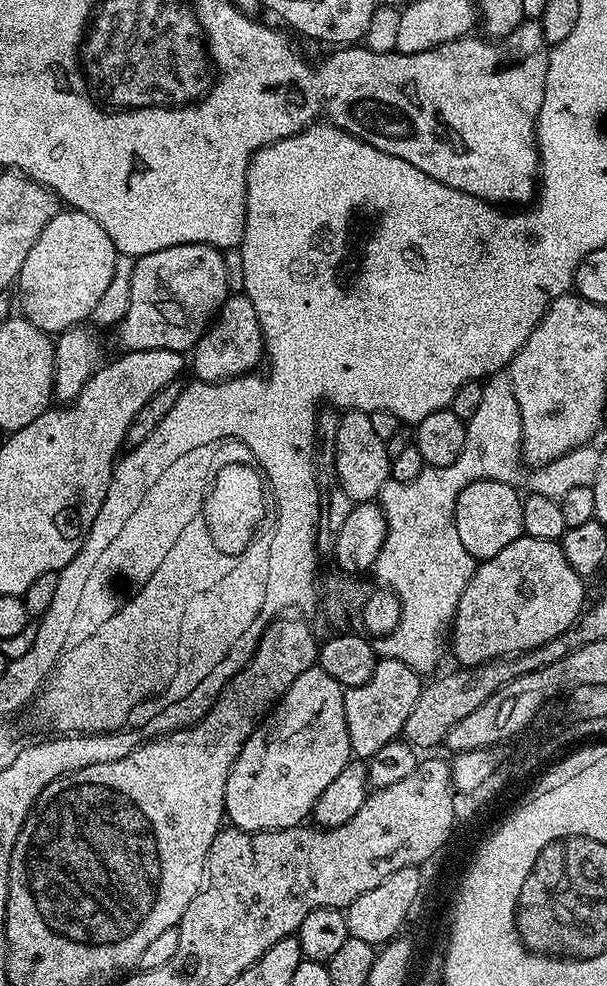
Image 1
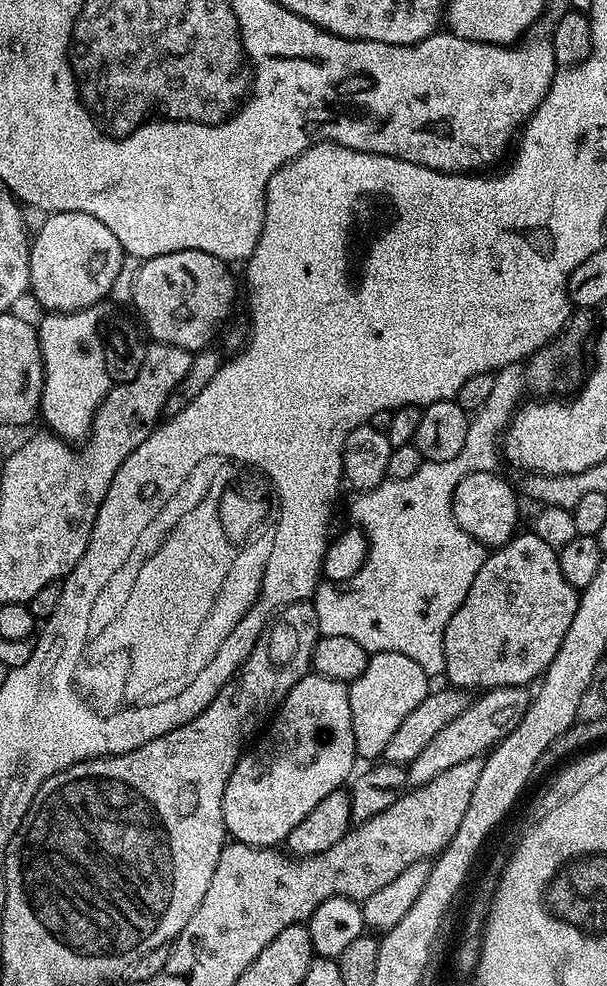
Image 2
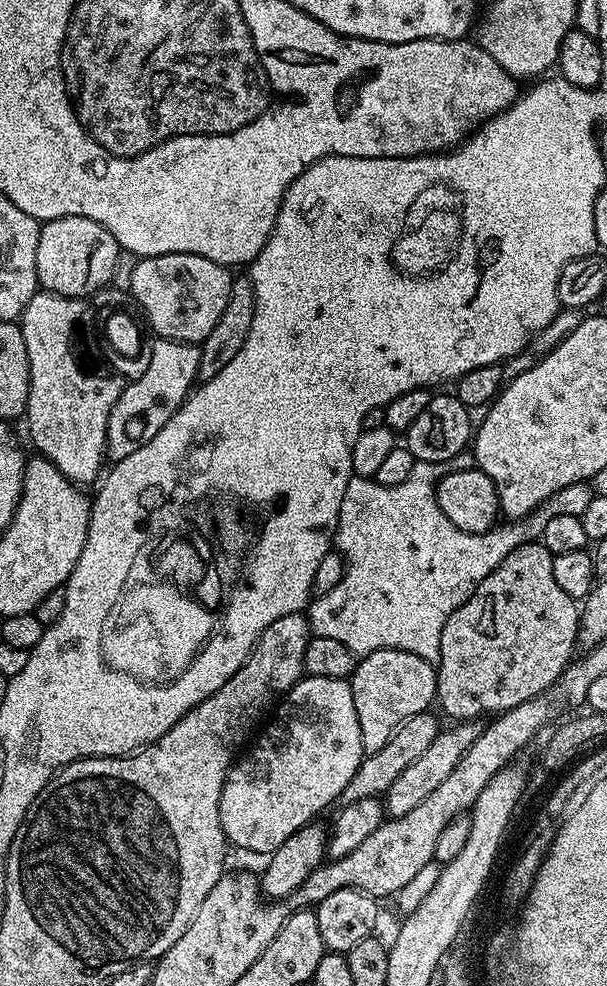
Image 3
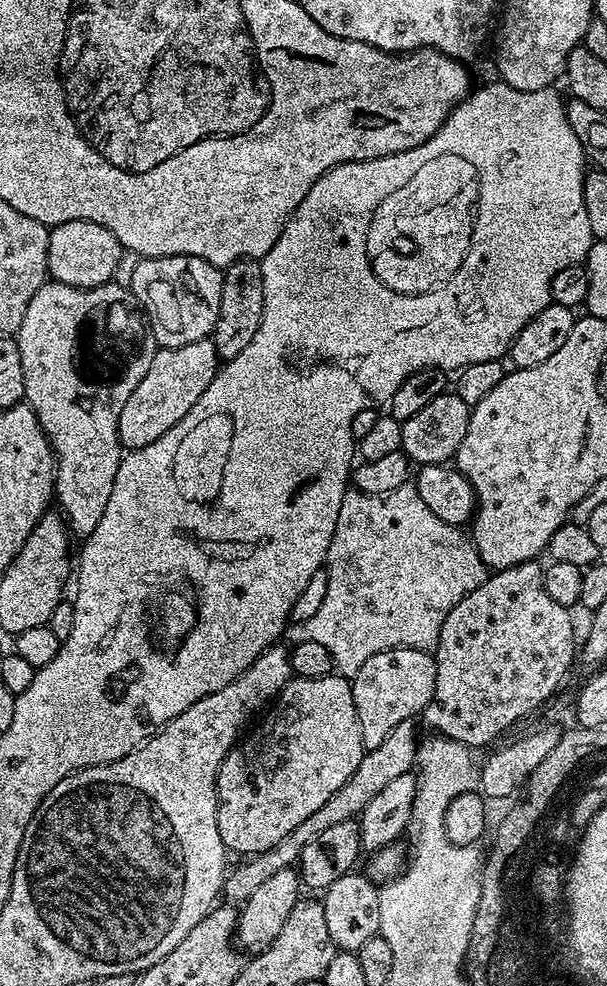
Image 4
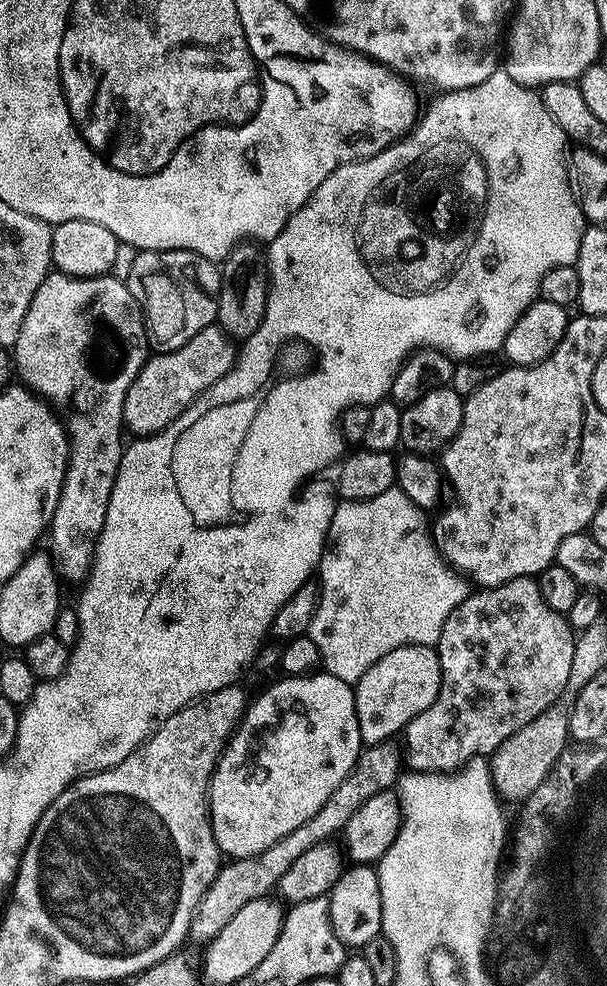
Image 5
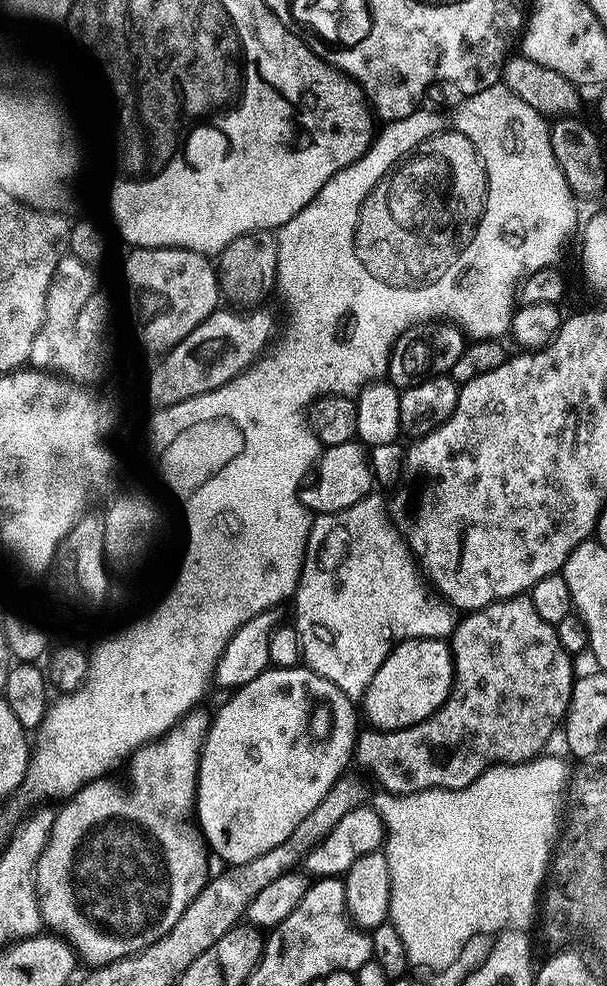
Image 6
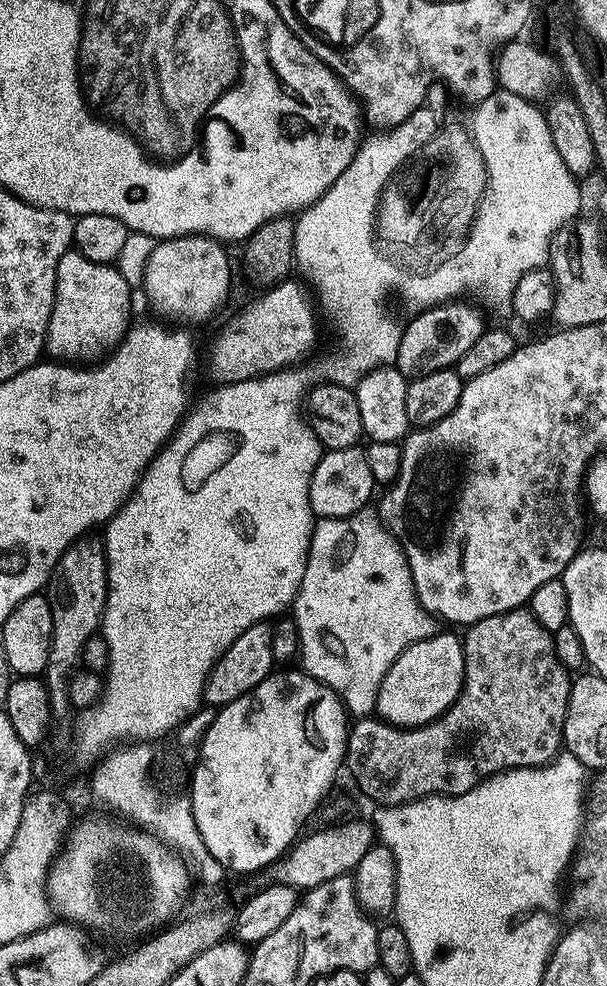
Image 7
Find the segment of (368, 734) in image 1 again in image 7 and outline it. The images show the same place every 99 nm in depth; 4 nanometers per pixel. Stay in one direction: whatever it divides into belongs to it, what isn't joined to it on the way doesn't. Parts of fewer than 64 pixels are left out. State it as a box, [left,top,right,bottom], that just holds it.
[375,630,464,728]

